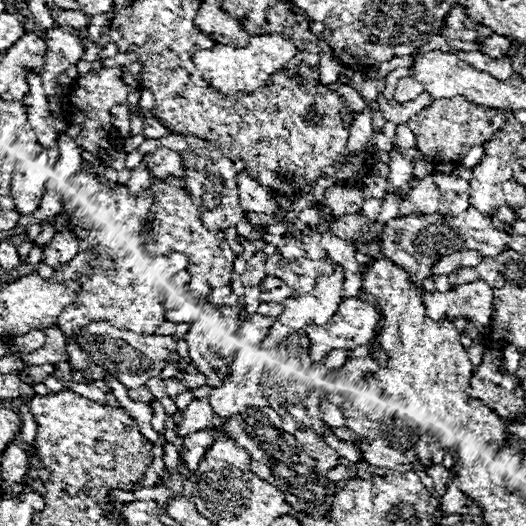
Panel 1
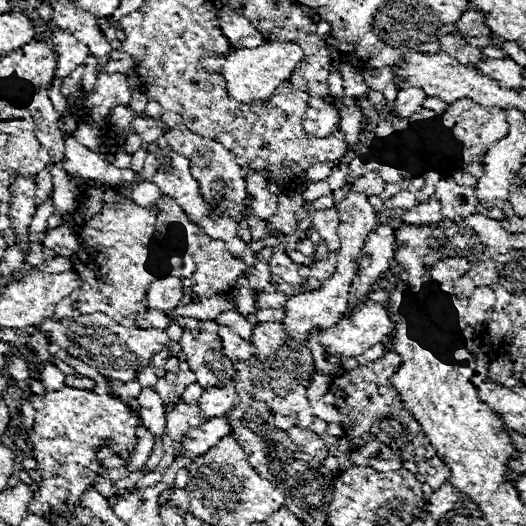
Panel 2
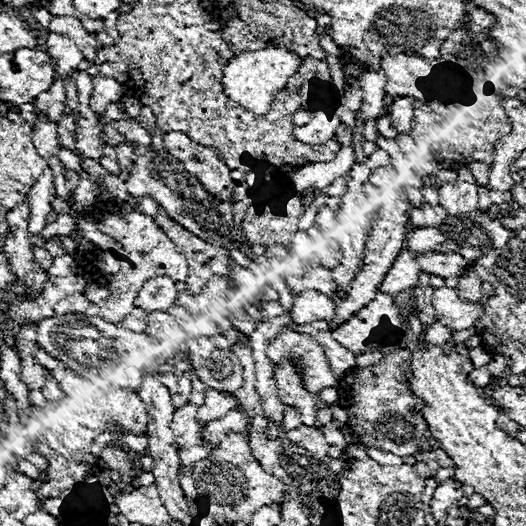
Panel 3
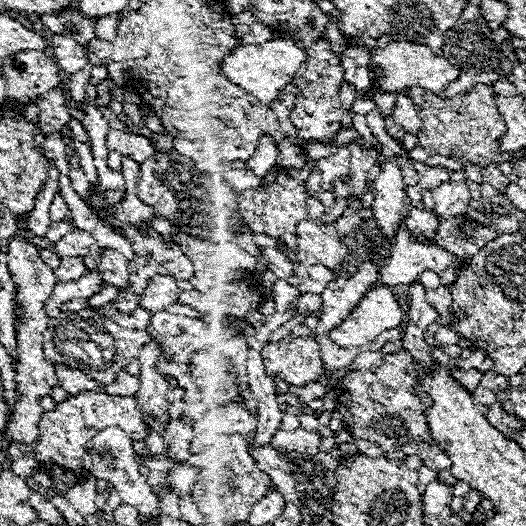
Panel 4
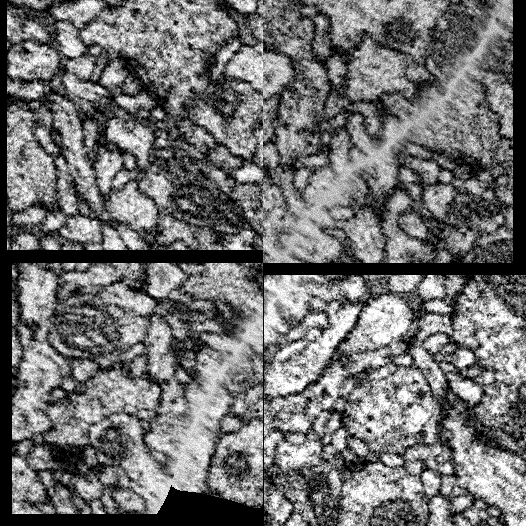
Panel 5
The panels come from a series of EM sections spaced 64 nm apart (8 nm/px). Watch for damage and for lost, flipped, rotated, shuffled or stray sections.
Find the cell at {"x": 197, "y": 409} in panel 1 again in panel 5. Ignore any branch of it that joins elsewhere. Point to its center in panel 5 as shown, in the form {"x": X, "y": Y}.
{"x": 168, "y": 431}

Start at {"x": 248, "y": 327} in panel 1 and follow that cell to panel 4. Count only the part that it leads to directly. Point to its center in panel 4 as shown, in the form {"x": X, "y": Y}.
{"x": 298, "y": 360}

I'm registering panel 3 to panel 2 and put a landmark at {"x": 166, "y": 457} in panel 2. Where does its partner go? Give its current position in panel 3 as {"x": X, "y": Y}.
{"x": 171, "y": 453}

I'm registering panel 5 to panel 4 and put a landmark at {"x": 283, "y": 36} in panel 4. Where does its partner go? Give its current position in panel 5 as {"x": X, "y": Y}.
{"x": 266, "y": 47}

